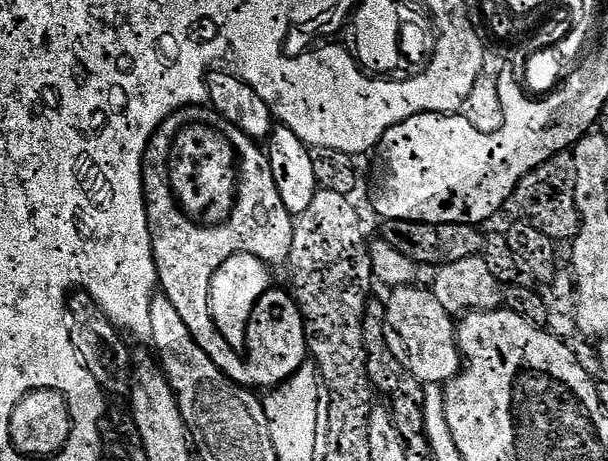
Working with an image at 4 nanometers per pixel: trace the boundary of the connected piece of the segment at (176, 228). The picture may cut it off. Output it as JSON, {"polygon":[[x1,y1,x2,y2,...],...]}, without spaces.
{"polygon":[[199,105,187,106,183,110,175,111,160,123,152,136,152,141,148,143,148,152,144,155,144,200,148,203,148,227,152,230,152,255,160,277,159,289,162,291,163,297,168,298,170,304,174,304,174,308,178,308,178,316,182,316,182,324,186,324,186,328,190,328,190,336,194,336,194,340,200,345,202,352,206,352,206,356,210,356,210,360,214,360,214,364,218,364,218,368,227,378,232,375,232,370,240,370,242,354,241,351,230,348,230,344,226,344,226,340,218,332,216,321,212,318,210,288,214,276,218,272,218,268,222,268,222,264,226,264,226,260,230,260,230,256,235,254,253,254,255,258,260,258,269,264,287,263,291,256,291,244,294,240,294,217,287,211,286,205,282,202,282,196,279,195,278,184,275,183,274,172,271,171,269,155,263,149,260,151,256,146,259,145,247,134,243,134,236,123,228,121,223,114,207,105]]}

